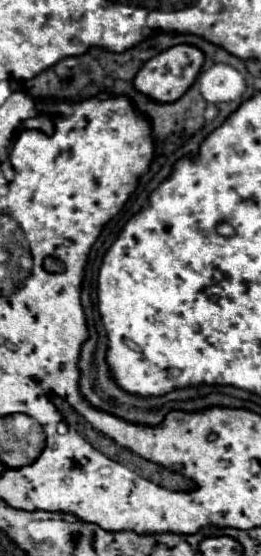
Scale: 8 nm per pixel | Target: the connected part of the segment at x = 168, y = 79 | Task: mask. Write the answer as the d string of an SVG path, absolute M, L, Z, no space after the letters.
M189 44L171 46L163 52L159 52L149 62L145 62L145 66L139 70L139 74L135 78L135 88L157 102L175 102L195 82L195 78L199 76L199 70L203 66L203 60L205 60L205 54L195 46L189 46Z

